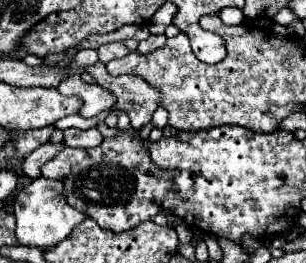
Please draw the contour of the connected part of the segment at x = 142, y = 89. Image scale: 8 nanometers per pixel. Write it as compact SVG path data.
M103 63L89 65L85 69L99 87L111 91L119 99L119 109L125 111L131 119L133 129L141 129L145 123L151 121L153 111L161 103L161 93L145 83L145 79L139 79L137 75L109 75Z

